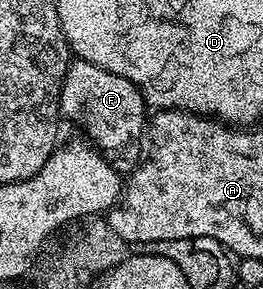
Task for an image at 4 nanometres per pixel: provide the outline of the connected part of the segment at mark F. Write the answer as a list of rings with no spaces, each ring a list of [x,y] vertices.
[[[79,60],[69,61],[68,71],[64,77],[64,86],[60,89],[60,108],[65,119],[77,122],[85,130],[87,141],[99,150],[103,158],[110,162],[119,163],[120,150],[126,146],[126,138],[135,132],[136,126],[143,125],[146,118],[146,103],[142,92],[126,76],[112,74],[109,70],[103,70],[101,66],[95,66],[89,62]]]

